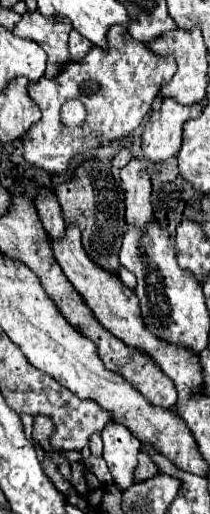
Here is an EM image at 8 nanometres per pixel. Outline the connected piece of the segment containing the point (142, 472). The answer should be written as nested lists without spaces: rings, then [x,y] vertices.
[[[140,454],[138,456],[138,470],[136,470],[136,476],[138,480],[136,482],[142,482],[142,480],[148,480],[152,476],[158,474],[158,468],[154,466],[154,462],[146,456],[146,454]]]

